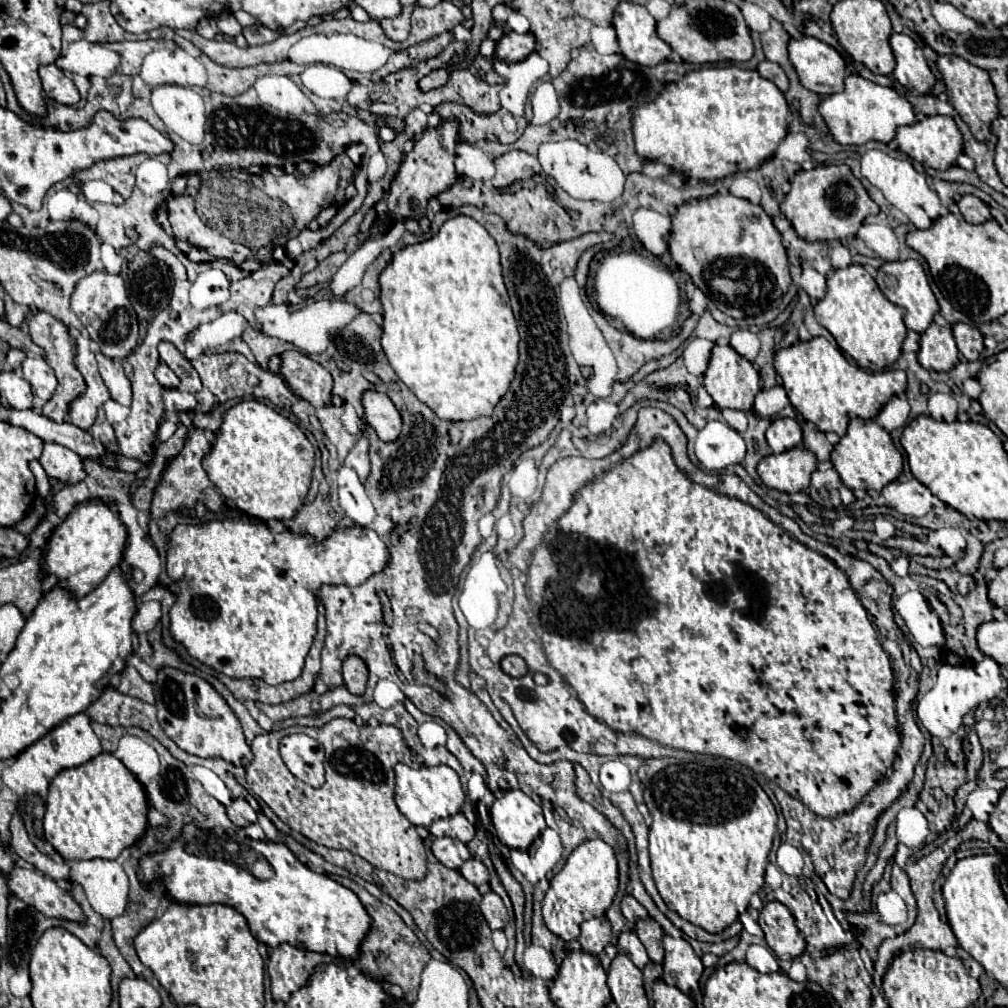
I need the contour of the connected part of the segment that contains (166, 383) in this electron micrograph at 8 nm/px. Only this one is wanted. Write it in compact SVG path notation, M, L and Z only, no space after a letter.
M166 363L158 365L156 379L164 389L178 389L180 387L180 379L174 375L174 371L170 371L170 367L166 367Z

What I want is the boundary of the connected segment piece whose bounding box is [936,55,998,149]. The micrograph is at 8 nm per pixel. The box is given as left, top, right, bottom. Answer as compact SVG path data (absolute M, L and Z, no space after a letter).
M940 55L936 61L936 67L946 83L946 95L948 95L948 101L952 103L952 107L958 111L962 121L970 127L972 135L978 141L986 143L990 149L994 149L996 137L990 133L990 123L992 123L992 119L998 117L998 99L996 99L994 85L990 81L988 73L956 55Z

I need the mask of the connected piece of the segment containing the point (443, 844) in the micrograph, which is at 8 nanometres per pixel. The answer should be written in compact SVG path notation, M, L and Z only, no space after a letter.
M440 837L440 839L434 839L432 843L432 853L436 855L436 859L450 867L450 869L460 869L464 861L470 859L470 851L468 847L458 841L458 839L450 839L450 837Z

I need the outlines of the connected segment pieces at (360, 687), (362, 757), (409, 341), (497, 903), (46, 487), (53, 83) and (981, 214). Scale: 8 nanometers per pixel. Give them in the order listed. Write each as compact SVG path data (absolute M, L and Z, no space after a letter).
M350 655L350 657L344 659L342 677L344 677L344 685L350 693L364 695L366 681L368 681L368 669L366 669L366 663L360 657Z
M332 719L330 723L314 729L336 729L336 745L326 747L326 783L320 789L294 779L282 763L278 751L280 739L298 731L310 733L310 727L290 727L262 733L250 743L254 753L252 763L246 767L246 783L250 791L262 797L262 801L286 825L310 841L332 849L352 851L374 867L390 871L402 879L424 879L424 843L416 825L412 825L394 803L394 765L420 765L406 745L400 729L394 725L358 727L350 719Z
M458 215L454 219L448 219L440 231L422 243L416 245L408 245L402 251L398 251L394 255L394 259L390 261L390 265L382 271L380 275L380 301L384 307L384 333L382 333L382 349L388 357L390 367L396 371L396 375L400 377L400 381L424 403L428 405L440 419L446 421L468 421L468 419L478 419L478 417L486 417L494 413L494 407L498 405L498 401L506 395L514 375L516 375L516 365L518 365L518 343L520 343L520 335L518 335L518 327L516 327L516 319L512 307L510 307L510 297L502 279L502 267L500 267L500 255L498 255L498 245L494 243L494 239L490 237L490 233L476 223L470 217Z
M490 891L482 897L480 909L482 909L482 913L484 913L484 917L486 917L492 931L494 929L504 929L504 925L508 921L508 911L506 911L502 899L494 891Z
M32 463L30 469L32 469L34 477L36 477L36 491L50 491L50 483L48 483L46 471L38 463Z
M44 65L40 69L42 87L48 99L60 103L60 105L76 105L80 101L78 89L56 65Z
M964 195L960 201L958 201L958 207L960 207L960 213L964 215L964 219L968 223L984 223L988 219L992 219L992 213L990 213L990 207L980 201L978 197L974 195Z

